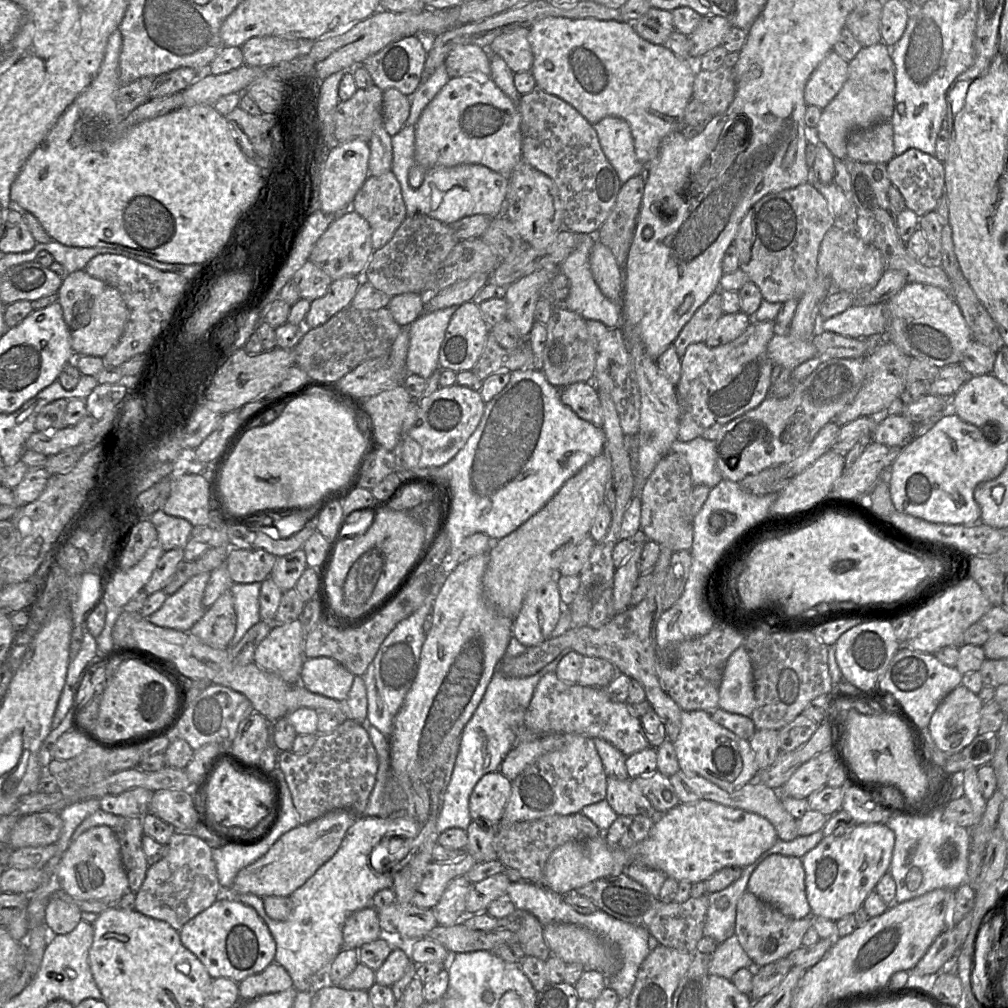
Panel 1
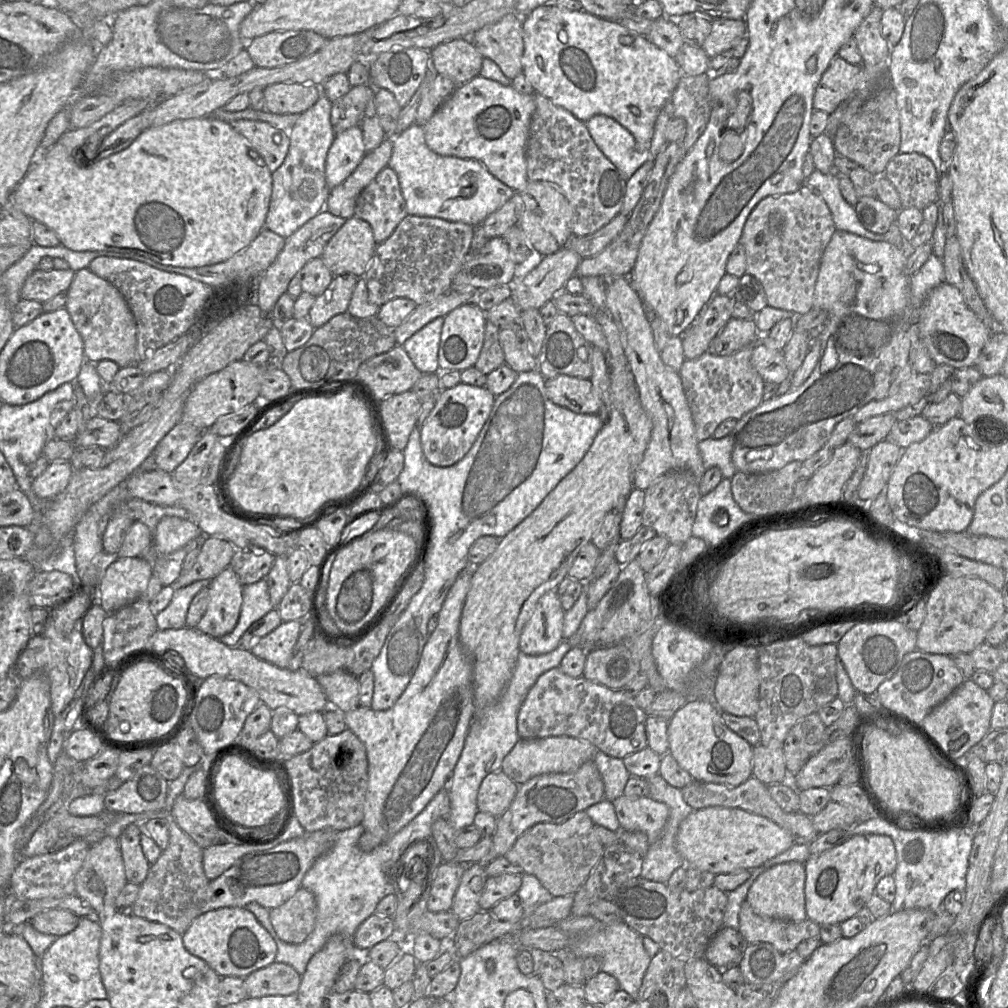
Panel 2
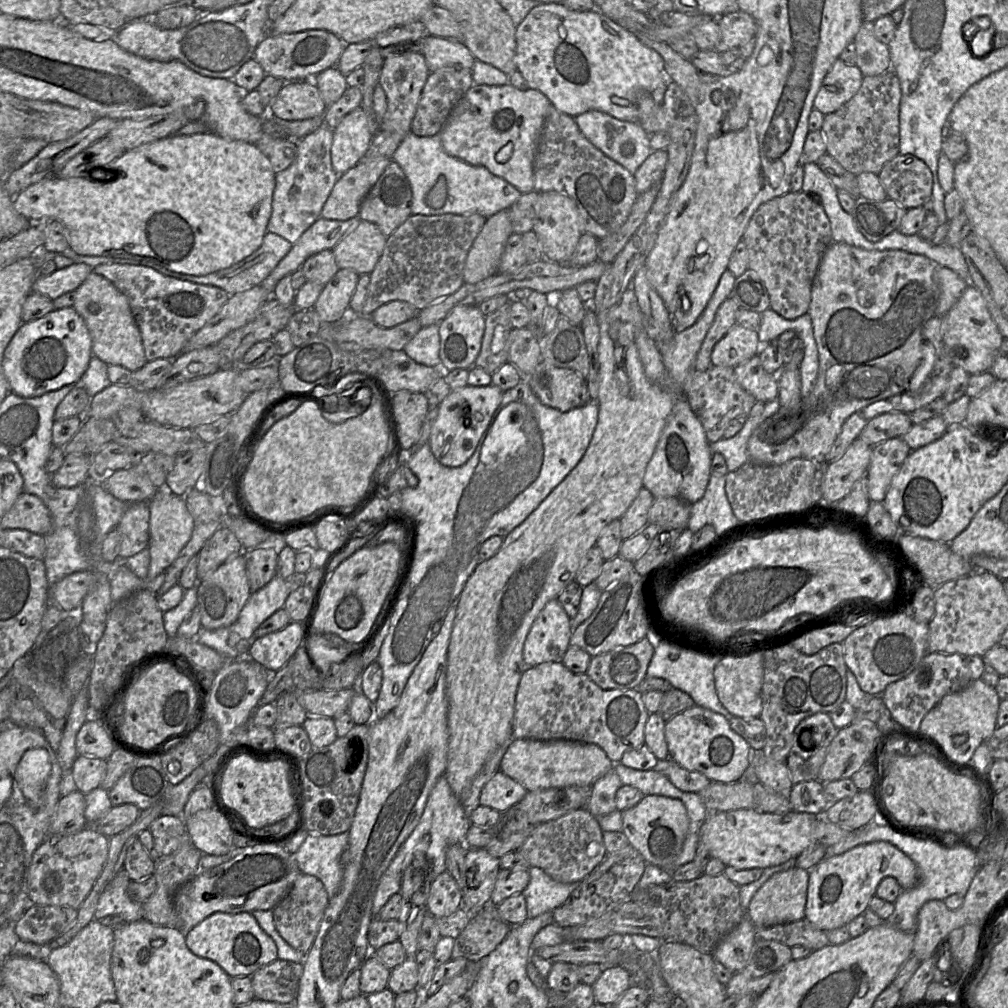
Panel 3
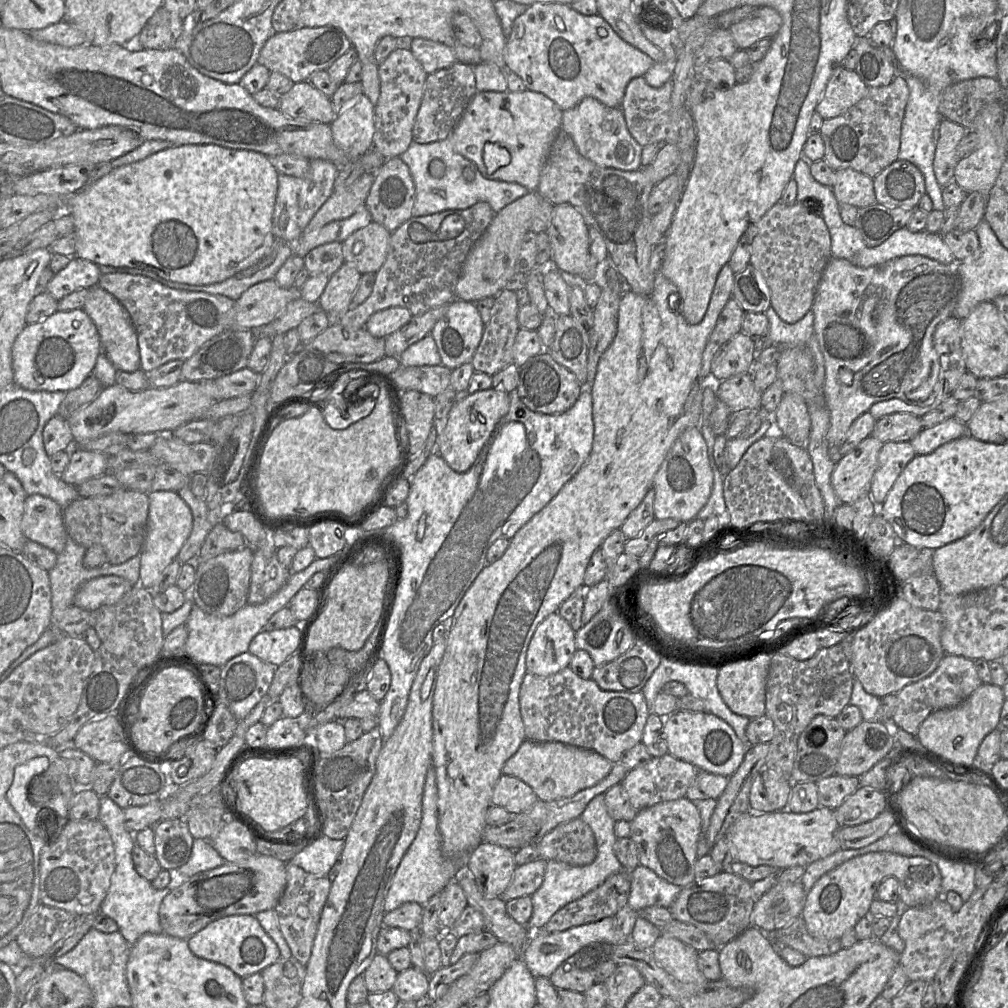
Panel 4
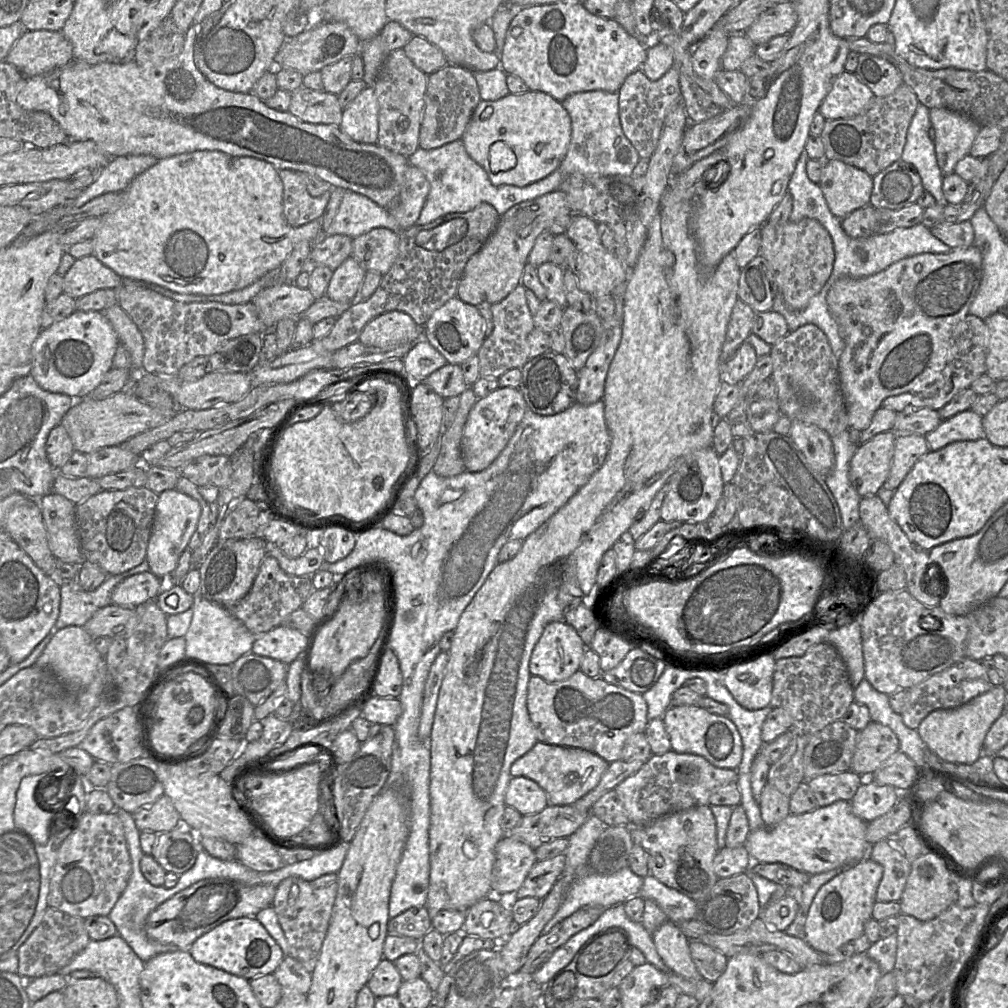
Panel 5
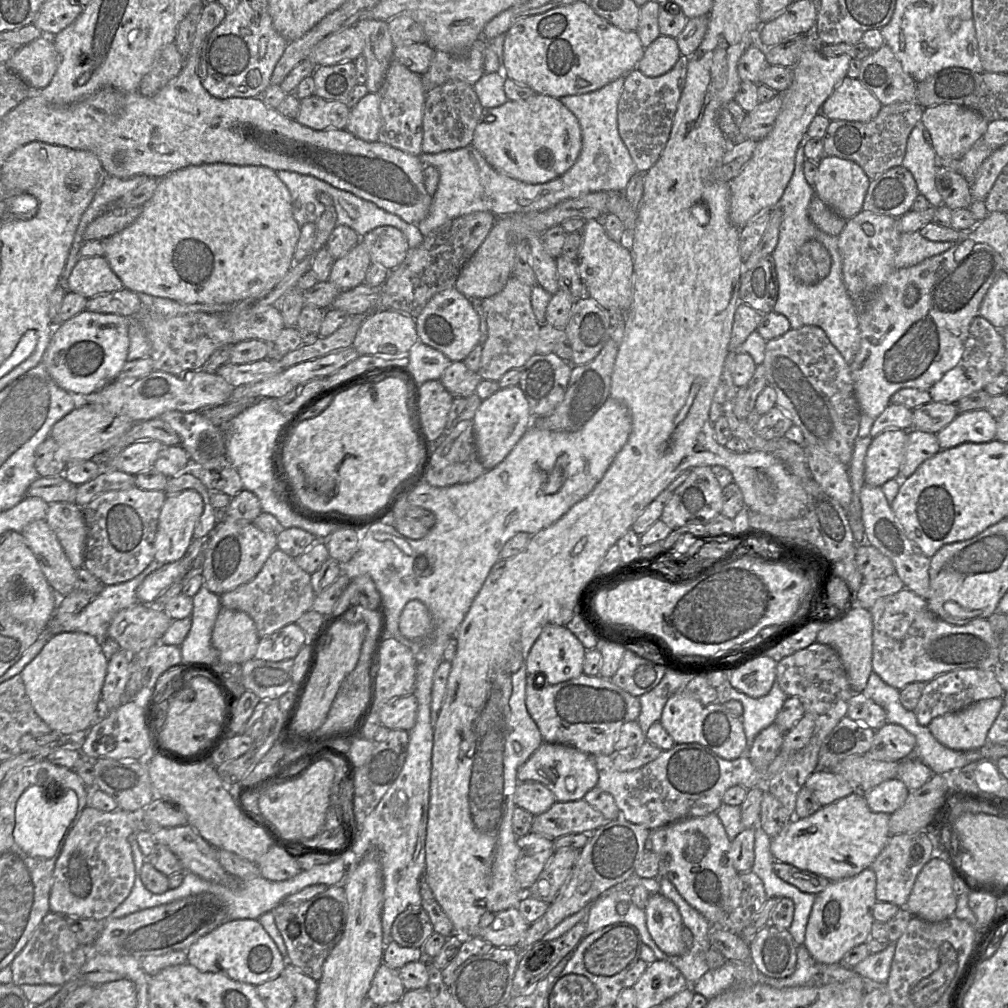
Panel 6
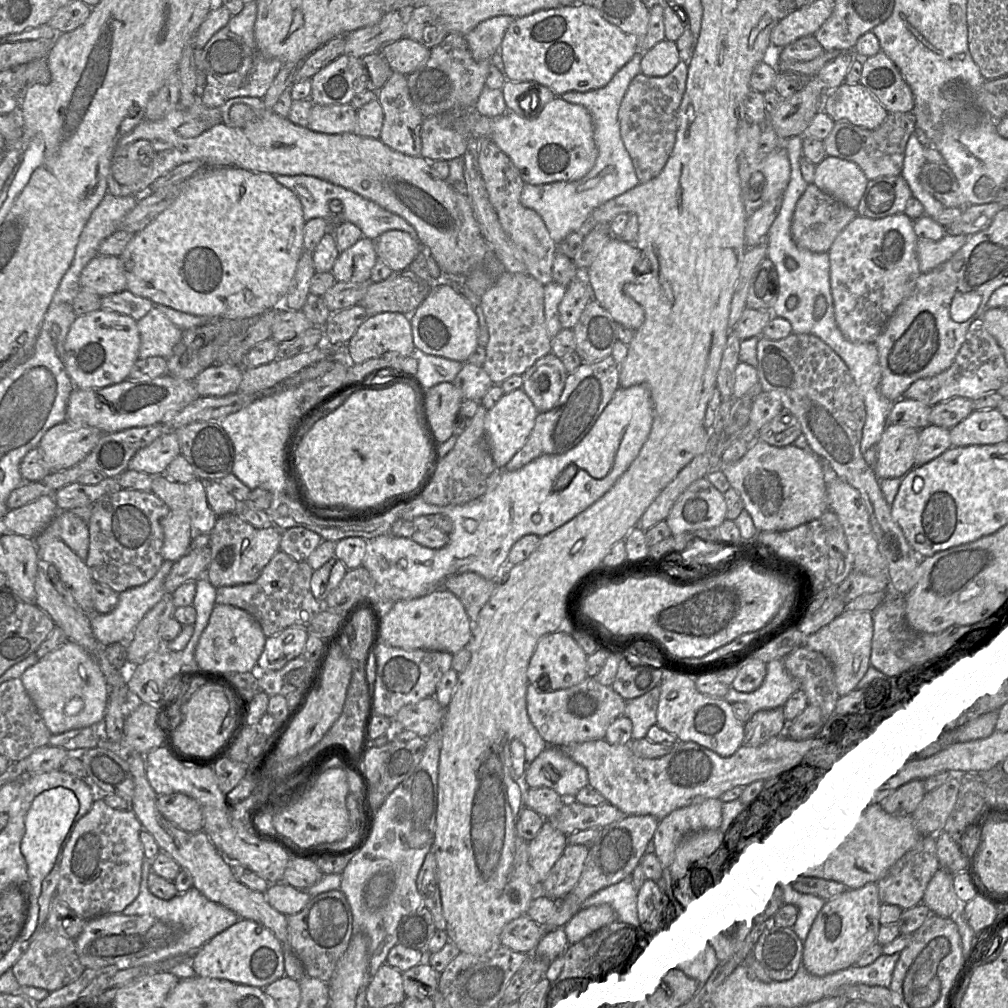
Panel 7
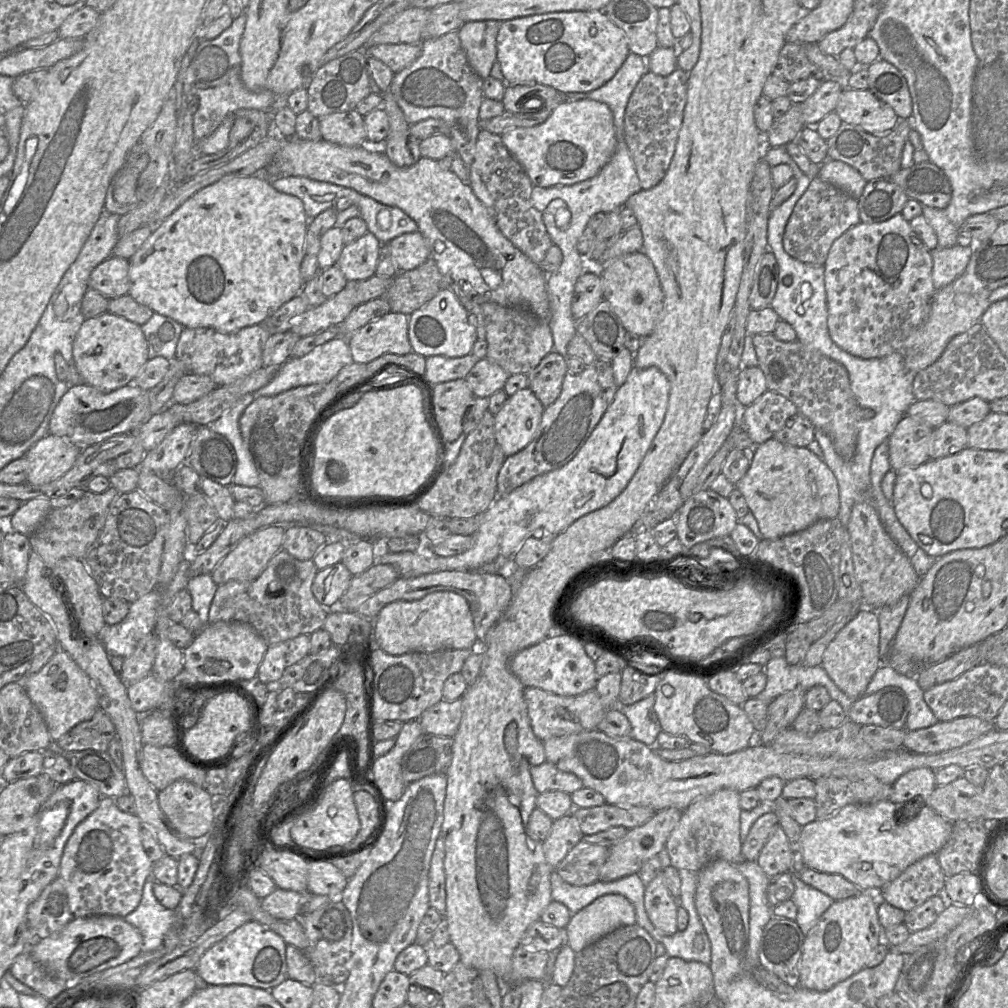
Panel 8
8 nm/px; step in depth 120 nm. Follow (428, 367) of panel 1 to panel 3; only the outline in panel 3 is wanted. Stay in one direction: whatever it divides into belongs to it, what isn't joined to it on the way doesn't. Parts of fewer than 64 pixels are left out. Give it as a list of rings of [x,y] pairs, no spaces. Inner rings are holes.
[[[439,324],[422,327],[403,348],[415,362],[434,368],[441,368],[439,350]]]

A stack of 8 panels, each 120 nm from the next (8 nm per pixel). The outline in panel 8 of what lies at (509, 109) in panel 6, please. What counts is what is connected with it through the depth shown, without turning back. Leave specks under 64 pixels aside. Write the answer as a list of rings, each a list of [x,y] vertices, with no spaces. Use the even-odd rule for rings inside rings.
[[[593,99],[565,100],[542,123],[501,134],[508,151],[522,165],[532,185],[572,185],[595,176],[612,157],[617,139],[607,104]]]

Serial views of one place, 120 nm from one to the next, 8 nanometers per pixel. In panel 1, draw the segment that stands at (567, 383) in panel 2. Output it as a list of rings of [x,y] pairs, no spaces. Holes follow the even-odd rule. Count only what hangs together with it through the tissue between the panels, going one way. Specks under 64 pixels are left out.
[[[575,382],[560,389],[560,398],[578,417],[595,426],[603,426],[598,390],[591,382]]]

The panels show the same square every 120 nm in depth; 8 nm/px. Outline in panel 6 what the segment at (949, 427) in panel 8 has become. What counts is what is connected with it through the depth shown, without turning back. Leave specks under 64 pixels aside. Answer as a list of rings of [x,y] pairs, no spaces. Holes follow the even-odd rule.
[[[909,429],[907,437],[905,458],[897,477],[900,479],[908,478],[925,460],[941,450],[934,433]]]

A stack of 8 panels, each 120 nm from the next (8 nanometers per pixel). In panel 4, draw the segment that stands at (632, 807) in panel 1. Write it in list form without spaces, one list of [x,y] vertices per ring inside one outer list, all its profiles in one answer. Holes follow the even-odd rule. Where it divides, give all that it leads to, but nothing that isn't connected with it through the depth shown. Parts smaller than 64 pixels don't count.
[[[679,798],[638,810],[630,822],[630,838],[635,842],[641,865],[654,871],[666,881],[687,887],[696,882],[695,863],[701,834],[701,818],[693,801]]]

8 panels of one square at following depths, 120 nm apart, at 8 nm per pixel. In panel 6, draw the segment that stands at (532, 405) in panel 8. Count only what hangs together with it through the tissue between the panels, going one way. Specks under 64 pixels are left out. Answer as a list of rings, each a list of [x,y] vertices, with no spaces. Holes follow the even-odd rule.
[[[519,385],[500,388],[482,400],[474,416],[473,435],[483,467],[490,470],[501,463],[531,426],[532,421],[533,414]]]

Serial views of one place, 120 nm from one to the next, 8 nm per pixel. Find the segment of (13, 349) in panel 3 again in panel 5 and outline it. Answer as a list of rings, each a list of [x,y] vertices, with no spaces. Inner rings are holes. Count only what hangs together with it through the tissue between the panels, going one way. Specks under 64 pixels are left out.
[[[76,310],[69,317],[41,331],[32,345],[33,367],[30,375],[46,391],[65,394],[75,400],[83,399],[99,386],[106,373],[113,368],[112,362],[118,345],[118,336],[103,313]]]

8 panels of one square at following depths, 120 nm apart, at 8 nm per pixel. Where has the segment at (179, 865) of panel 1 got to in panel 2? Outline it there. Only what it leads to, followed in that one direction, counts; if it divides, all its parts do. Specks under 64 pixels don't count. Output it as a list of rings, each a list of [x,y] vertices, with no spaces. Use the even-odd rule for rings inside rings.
[[[168,815],[169,843],[140,886],[132,905],[132,914],[149,921],[159,922],[183,934],[192,921],[205,913],[205,894],[209,879],[203,871],[203,849],[200,848]]]

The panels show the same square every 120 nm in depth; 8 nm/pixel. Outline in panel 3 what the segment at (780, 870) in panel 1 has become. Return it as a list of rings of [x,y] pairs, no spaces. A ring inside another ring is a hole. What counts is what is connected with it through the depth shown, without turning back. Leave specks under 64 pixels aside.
[[[793,867],[771,876],[754,894],[746,911],[755,927],[771,927],[805,918],[809,871]]]

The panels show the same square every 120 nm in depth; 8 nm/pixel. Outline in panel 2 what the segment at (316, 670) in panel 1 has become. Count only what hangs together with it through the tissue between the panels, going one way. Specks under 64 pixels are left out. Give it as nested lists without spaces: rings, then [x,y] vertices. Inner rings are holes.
[[[335,671],[316,677],[331,707],[345,713],[354,710],[359,704],[359,680],[346,671]]]

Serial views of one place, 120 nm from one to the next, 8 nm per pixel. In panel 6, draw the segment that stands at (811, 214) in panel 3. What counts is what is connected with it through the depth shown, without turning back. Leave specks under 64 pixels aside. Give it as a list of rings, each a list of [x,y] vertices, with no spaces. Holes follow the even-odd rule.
[[[811,240],[800,247],[793,274],[799,282],[814,285],[829,274],[831,264],[831,256],[825,246]]]

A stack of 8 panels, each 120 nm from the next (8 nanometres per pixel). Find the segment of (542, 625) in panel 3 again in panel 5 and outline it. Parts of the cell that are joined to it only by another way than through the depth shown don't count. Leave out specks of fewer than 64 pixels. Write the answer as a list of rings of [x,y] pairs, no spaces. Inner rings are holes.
[[[561,621],[548,623],[536,643],[529,670],[547,682],[569,678],[580,670],[586,645],[573,626]]]

